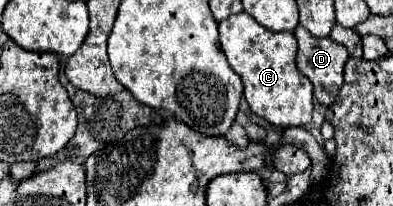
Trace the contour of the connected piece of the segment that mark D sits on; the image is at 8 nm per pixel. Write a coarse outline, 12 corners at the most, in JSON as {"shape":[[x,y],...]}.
{"shape":[[293,31],[297,67],[321,105],[343,85],[349,53],[329,37]]}

